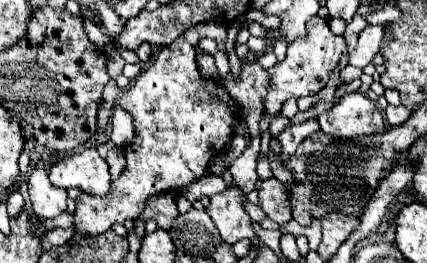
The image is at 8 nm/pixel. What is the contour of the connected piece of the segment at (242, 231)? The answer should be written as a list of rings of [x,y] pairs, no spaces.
[[[232,184],[232,188],[222,194],[210,196],[210,206],[206,208],[206,212],[212,218],[214,226],[218,228],[220,238],[228,246],[234,246],[242,238],[248,240],[256,238],[250,226],[250,216],[242,208],[244,198],[246,194],[236,184]]]

